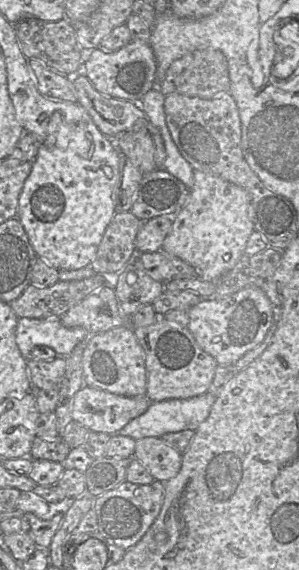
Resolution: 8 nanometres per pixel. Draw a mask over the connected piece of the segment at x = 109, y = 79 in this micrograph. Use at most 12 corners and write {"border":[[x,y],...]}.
{"border":[[135,38],[96,48],[83,73],[100,93],[134,102],[153,88],[156,59]]}

